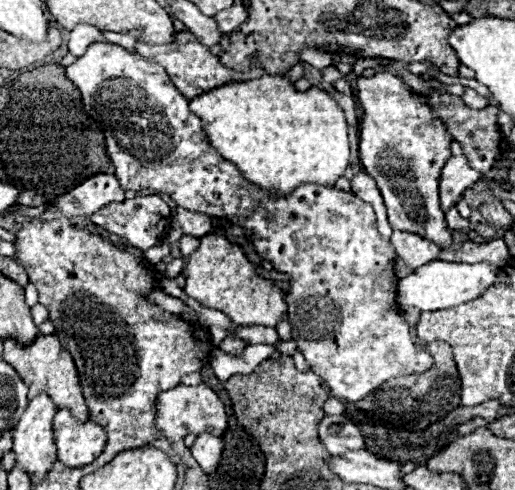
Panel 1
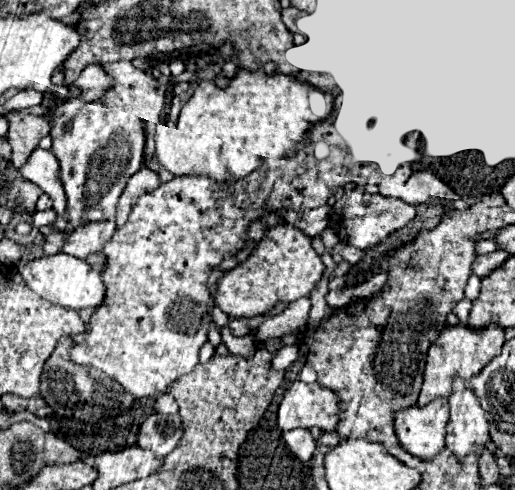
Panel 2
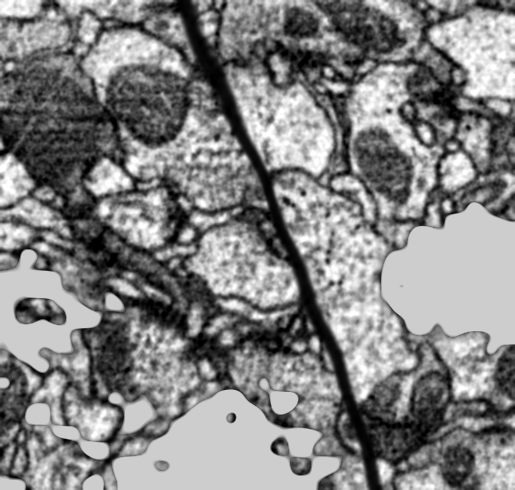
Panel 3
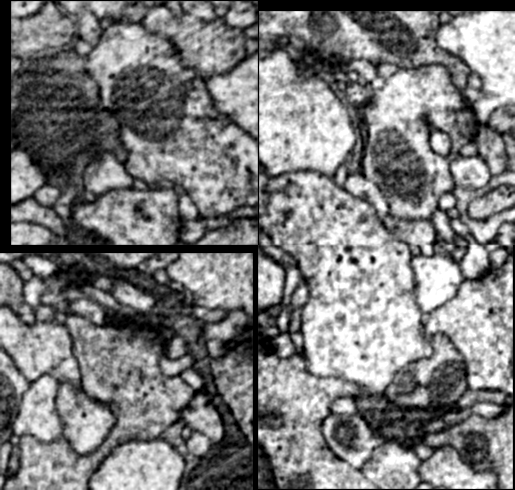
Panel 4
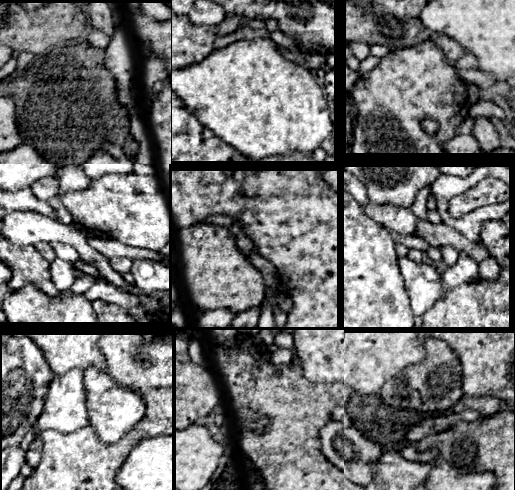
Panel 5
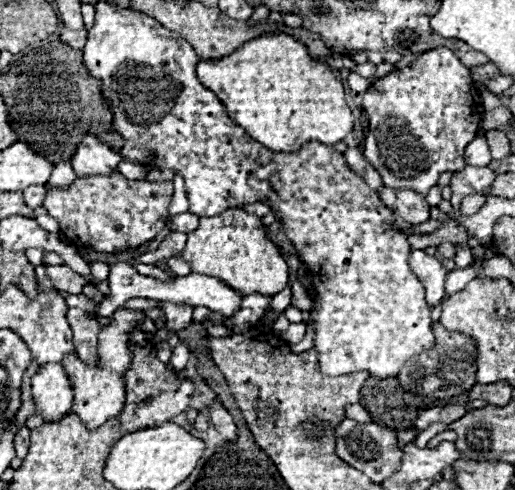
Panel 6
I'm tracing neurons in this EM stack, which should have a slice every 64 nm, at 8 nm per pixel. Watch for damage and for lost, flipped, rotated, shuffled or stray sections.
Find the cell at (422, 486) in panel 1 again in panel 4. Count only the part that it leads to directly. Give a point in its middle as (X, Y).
(445, 468)

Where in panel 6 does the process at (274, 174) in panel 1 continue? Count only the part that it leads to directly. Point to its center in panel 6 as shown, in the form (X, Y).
(282, 97)

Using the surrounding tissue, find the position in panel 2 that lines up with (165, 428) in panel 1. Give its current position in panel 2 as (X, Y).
(339, 425)

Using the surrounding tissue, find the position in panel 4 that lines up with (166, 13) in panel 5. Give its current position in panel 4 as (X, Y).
(200, 7)

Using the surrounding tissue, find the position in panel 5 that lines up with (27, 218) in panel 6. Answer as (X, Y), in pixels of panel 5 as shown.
(37, 211)

